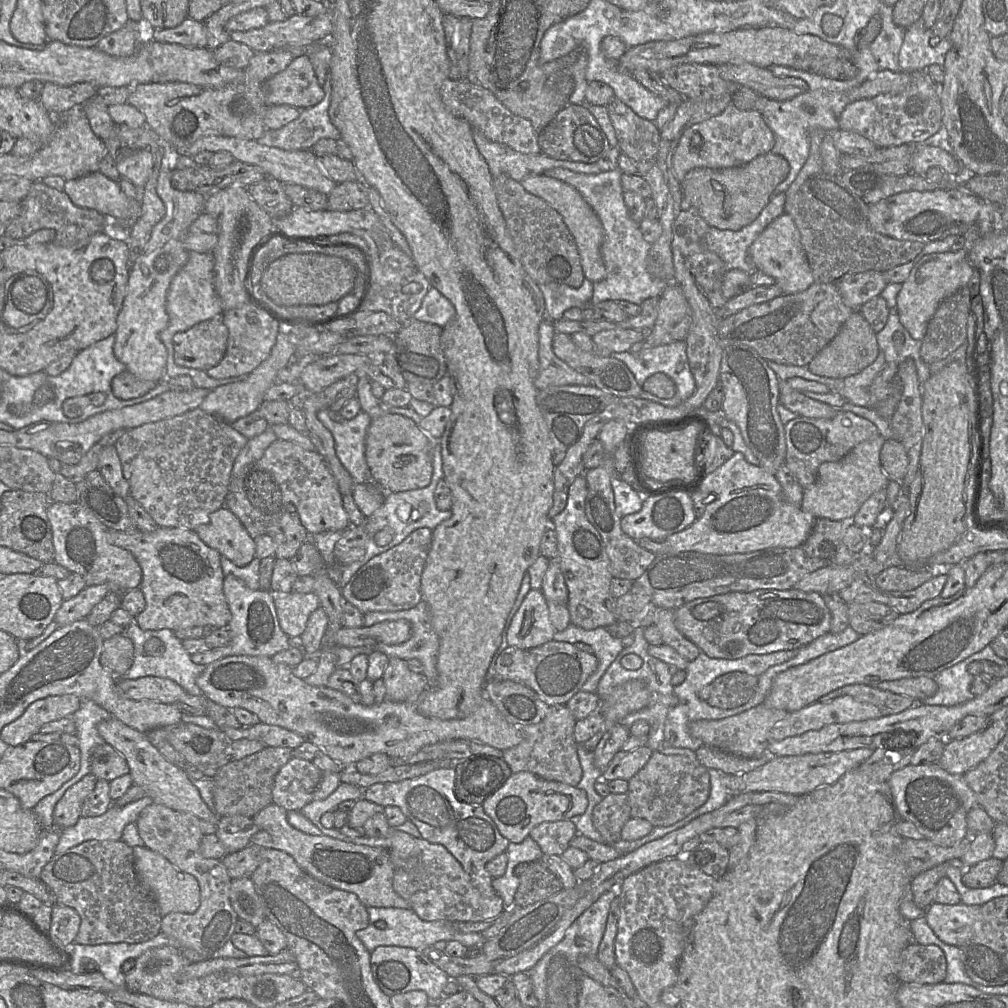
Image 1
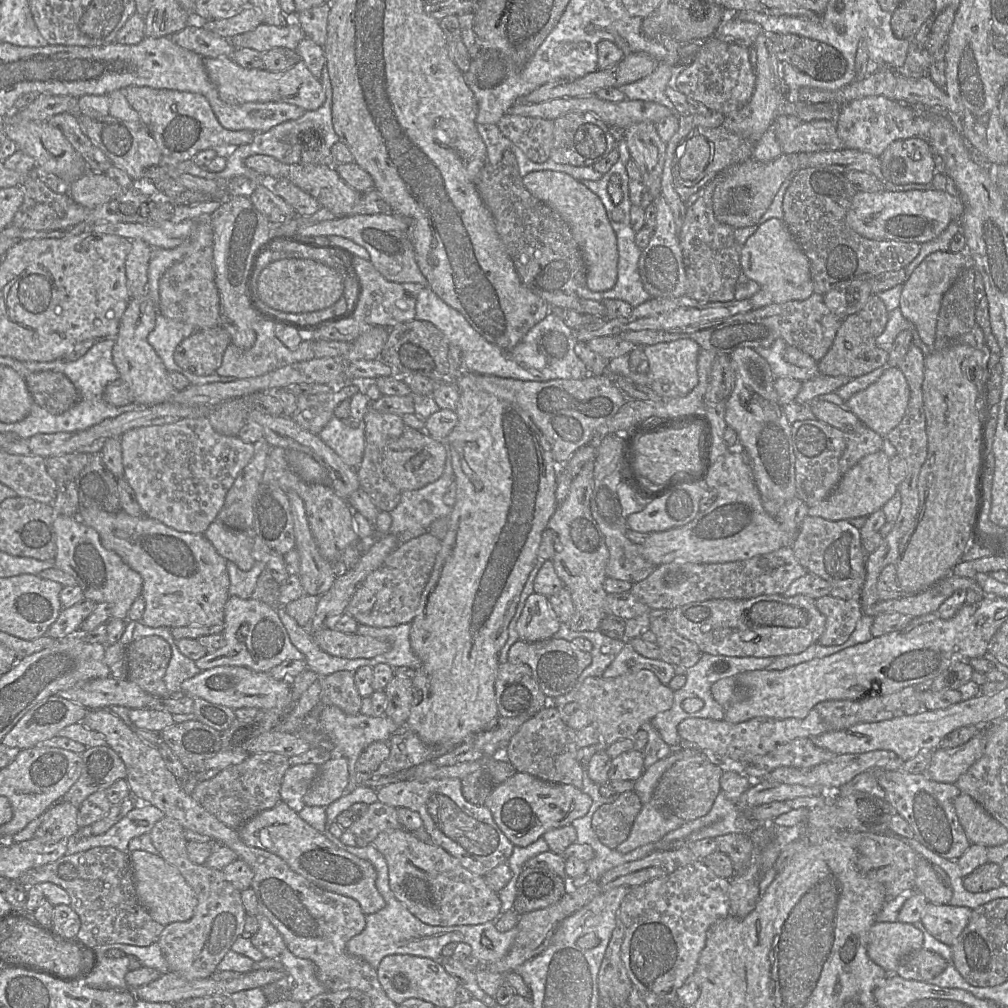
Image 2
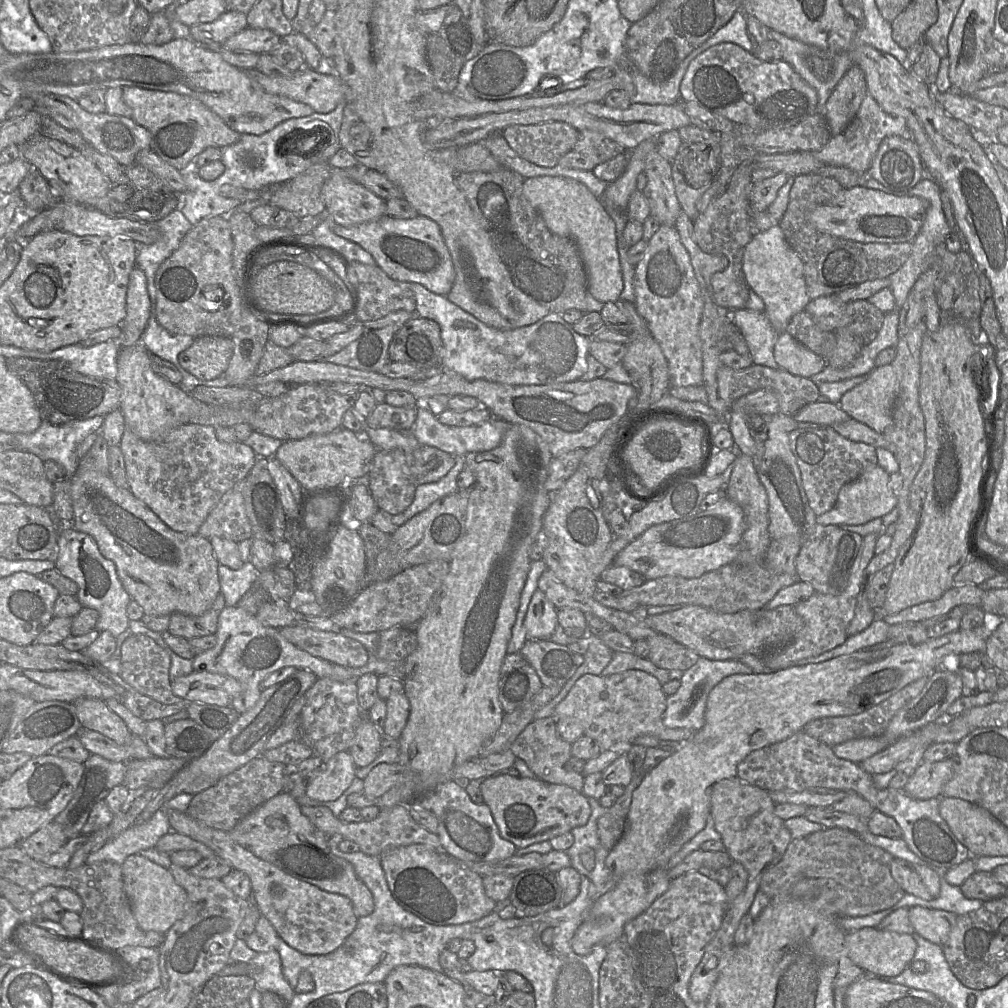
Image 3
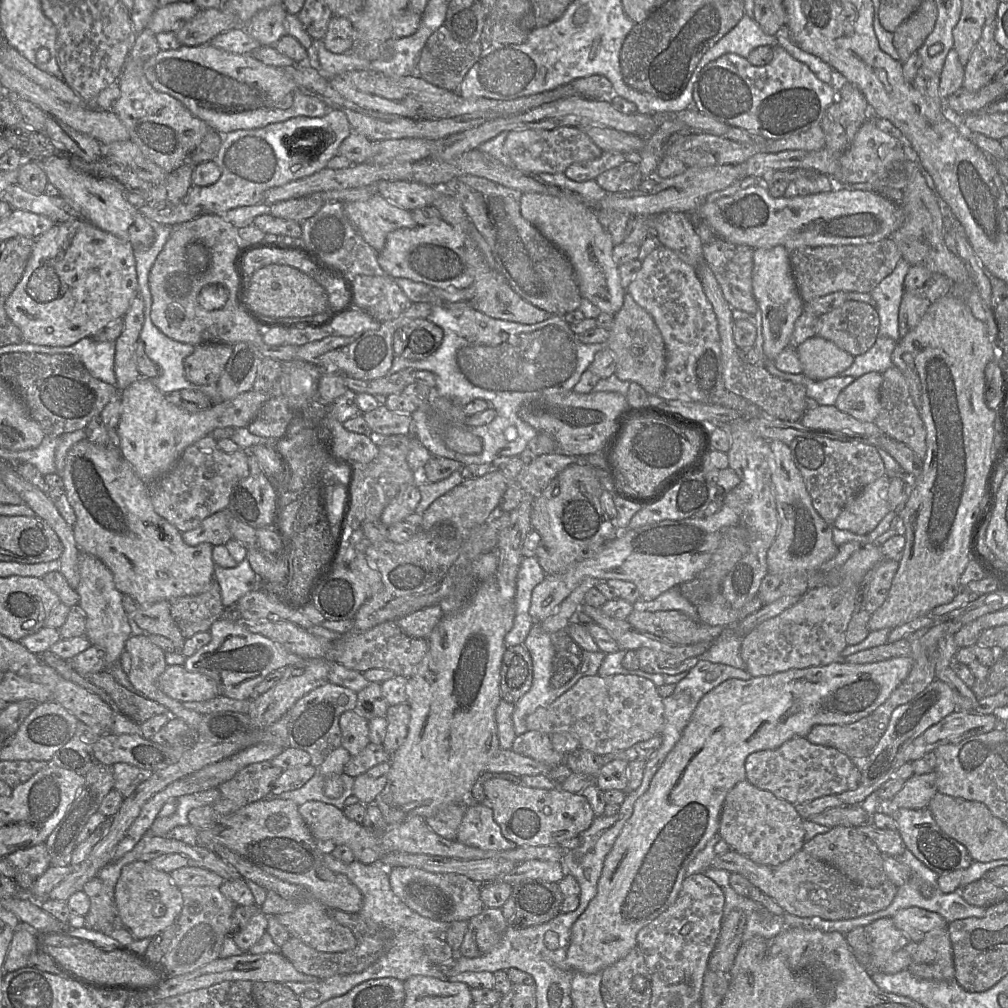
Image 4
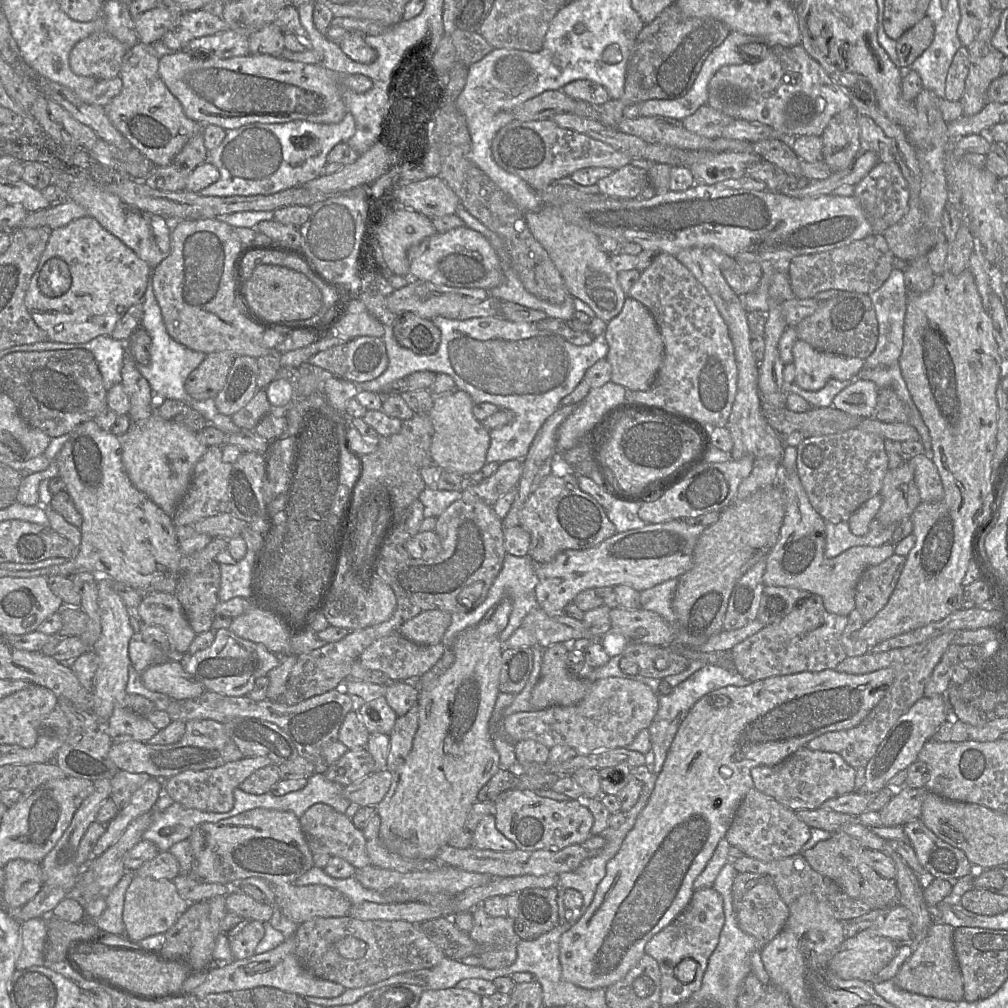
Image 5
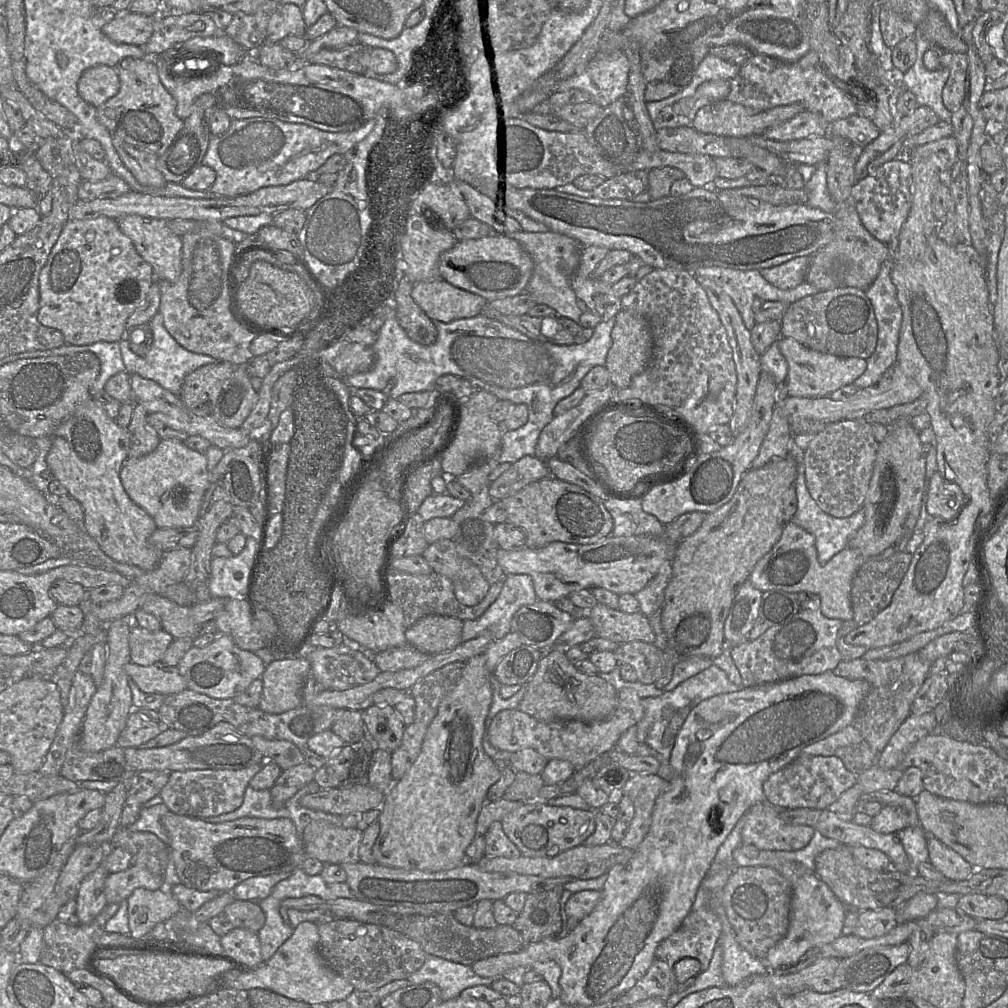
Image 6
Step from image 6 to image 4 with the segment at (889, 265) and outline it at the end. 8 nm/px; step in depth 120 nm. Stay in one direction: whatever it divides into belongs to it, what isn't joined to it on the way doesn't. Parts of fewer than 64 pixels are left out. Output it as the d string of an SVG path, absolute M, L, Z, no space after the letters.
M900 259L893 272L884 278L871 292L880 318L878 336L900 340L899 308L904 293L904 280L910 264Z

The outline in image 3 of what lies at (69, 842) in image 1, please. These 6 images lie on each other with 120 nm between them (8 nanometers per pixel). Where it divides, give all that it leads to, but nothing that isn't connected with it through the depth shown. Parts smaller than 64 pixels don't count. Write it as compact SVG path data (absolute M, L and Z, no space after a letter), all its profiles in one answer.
M158 810L149 820L137 821L100 849L90 853L86 863L113 861L122 866L128 856L155 847L157 841L170 831L166 810Z

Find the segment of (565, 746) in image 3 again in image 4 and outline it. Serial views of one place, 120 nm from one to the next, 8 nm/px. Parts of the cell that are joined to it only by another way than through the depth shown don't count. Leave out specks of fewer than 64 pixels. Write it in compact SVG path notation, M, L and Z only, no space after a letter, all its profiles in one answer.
M535 730L517 735L511 750L546 766L558 766L563 763L565 757L554 750L549 735Z

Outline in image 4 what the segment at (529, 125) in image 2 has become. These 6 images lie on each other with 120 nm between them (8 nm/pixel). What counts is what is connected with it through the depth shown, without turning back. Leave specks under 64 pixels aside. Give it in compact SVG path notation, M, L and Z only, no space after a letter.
M561 126L554 129L524 129L508 132L503 152L515 168L531 173L564 173L573 163L595 159L603 152L580 126Z

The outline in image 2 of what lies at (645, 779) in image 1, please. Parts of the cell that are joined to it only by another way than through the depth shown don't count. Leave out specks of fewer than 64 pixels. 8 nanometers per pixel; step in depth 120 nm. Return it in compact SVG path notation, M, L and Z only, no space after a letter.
M700 749L679 750L679 759L662 775L652 797L652 804L662 812L687 821L704 816L720 792L724 765Z

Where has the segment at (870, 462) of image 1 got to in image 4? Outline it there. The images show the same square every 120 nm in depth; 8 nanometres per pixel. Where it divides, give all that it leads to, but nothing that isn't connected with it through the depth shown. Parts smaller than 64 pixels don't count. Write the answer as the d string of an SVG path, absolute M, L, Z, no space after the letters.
M887 475L866 485L845 505L832 526L858 535L870 533L891 510L889 486Z

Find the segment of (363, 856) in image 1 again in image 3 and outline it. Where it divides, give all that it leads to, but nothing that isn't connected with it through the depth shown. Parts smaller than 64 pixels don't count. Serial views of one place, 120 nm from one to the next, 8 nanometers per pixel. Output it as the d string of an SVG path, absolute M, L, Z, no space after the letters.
M281 792L257 807L242 818L229 834L237 844L290 876L323 891L347 897L358 918L374 911L373 895L358 878L353 865L332 853L327 835L302 813L300 804L288 792Z

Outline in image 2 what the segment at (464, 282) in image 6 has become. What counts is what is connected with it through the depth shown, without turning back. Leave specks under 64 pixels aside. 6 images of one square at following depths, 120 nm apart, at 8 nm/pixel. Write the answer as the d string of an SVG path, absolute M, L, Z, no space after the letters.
M396 214L348 215L301 227L297 233L304 237L341 236L365 248L370 262L388 281L396 283L418 283L428 286L416 260L413 245L409 239L409 222Z

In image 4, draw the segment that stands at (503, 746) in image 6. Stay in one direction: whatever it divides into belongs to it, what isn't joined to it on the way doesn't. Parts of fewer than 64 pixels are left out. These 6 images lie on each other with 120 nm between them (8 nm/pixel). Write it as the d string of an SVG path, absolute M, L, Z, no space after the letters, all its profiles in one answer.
M636 675L585 676L565 694L545 707L536 709L525 719L527 731L535 730L551 736L568 733L583 749L596 755L607 755L633 747L639 742L660 735L663 728L664 705L654 683Z

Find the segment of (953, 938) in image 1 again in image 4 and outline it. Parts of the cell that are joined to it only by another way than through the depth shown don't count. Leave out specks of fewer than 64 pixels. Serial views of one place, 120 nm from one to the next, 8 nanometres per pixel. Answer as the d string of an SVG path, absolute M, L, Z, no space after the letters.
M918 907L899 910L892 920L896 928L907 937L910 944L917 944L931 931L945 928L948 925L938 913Z

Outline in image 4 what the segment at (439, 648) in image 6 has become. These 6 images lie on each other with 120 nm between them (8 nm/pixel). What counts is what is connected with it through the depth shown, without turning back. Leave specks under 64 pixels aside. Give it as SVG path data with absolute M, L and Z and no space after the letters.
M434 605L418 610L394 622L407 636L427 639L443 616L441 607Z

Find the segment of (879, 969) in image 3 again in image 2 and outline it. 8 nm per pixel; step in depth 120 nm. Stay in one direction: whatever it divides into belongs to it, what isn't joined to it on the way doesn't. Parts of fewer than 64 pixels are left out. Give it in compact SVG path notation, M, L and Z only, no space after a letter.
M876 922L868 934L867 954L888 974L896 974L901 959L923 946L923 934L911 923Z

